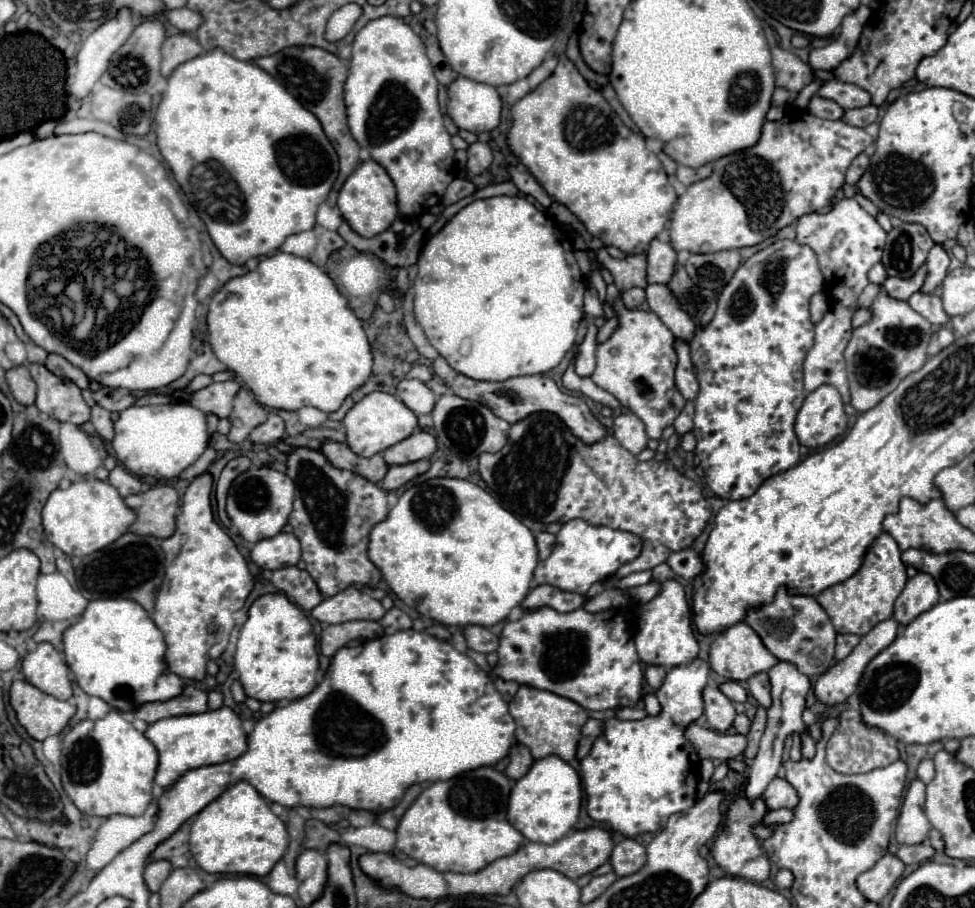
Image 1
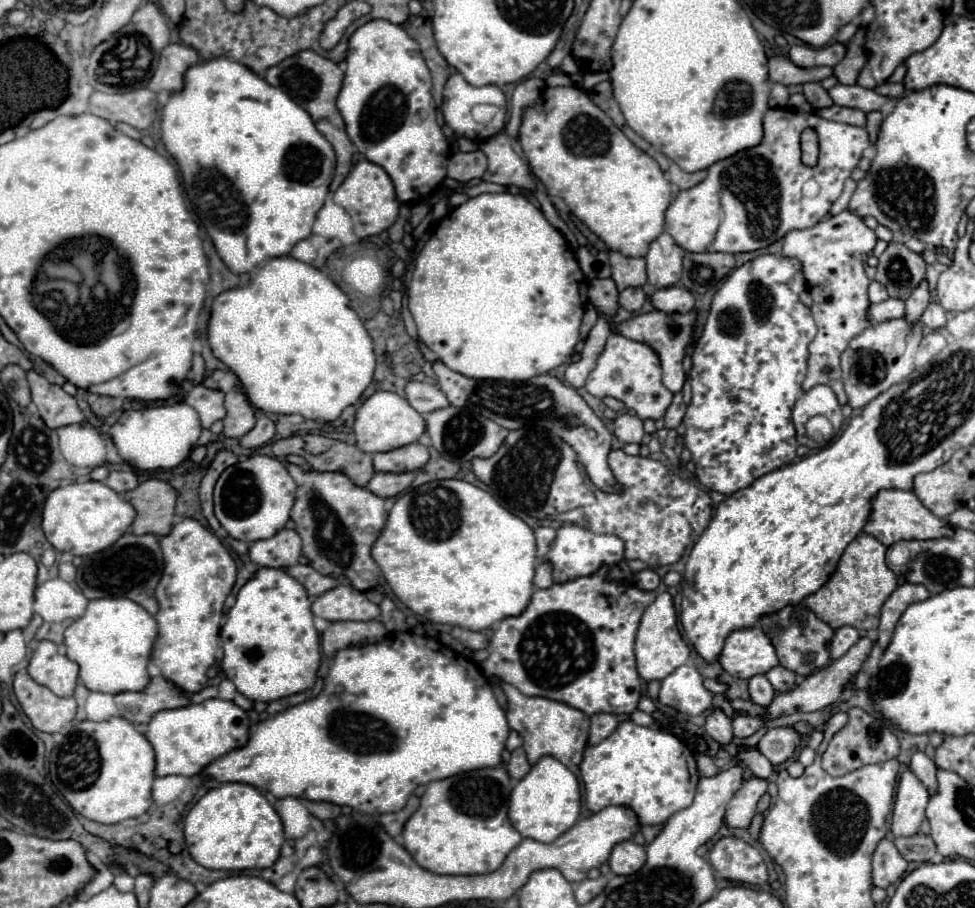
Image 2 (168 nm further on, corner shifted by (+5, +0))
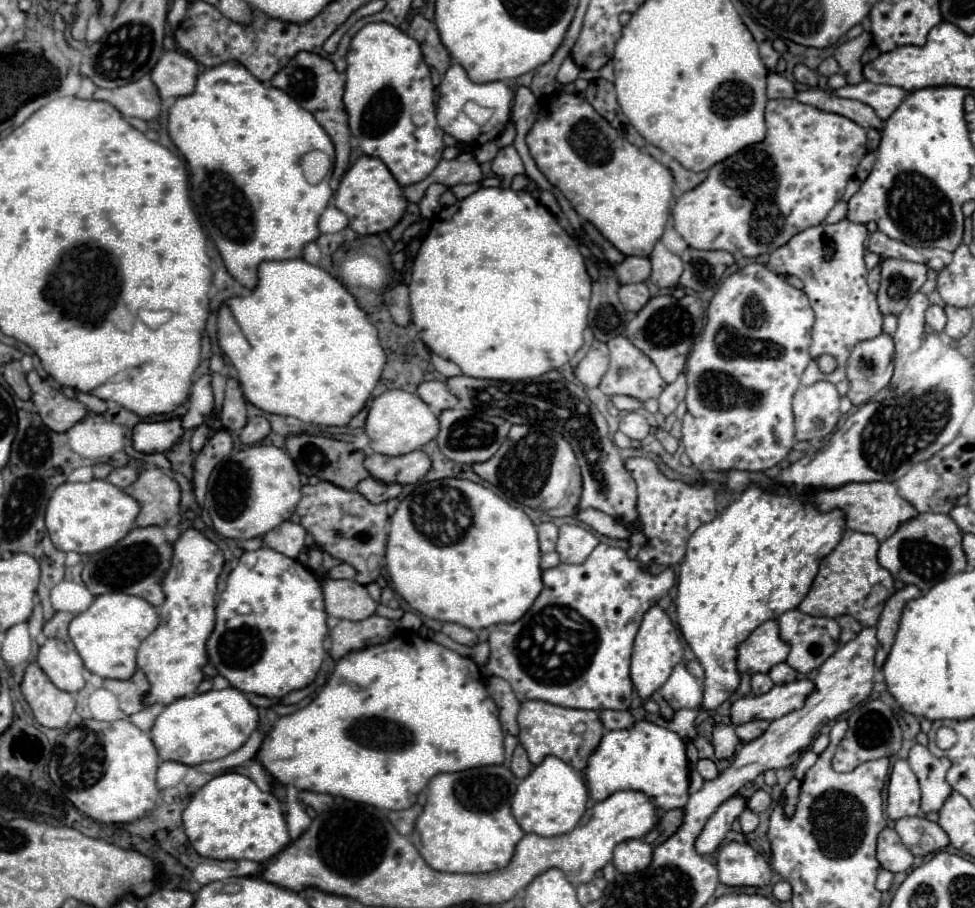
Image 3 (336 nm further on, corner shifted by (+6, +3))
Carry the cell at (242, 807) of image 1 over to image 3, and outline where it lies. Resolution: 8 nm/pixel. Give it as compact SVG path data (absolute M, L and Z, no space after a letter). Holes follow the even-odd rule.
M222 773L210 779L184 809L184 831L198 855L210 859L250 859L268 861L288 843L288 823L280 801L258 789L258 785L240 773Z

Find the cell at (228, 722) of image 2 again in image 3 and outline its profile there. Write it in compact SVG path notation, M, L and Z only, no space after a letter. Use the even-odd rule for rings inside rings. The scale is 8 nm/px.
M234 687L222 691L206 691L196 697L180 697L166 705L158 715L150 735L160 759L184 765L200 765L204 761L222 759L240 749L250 733L258 727L258 709Z

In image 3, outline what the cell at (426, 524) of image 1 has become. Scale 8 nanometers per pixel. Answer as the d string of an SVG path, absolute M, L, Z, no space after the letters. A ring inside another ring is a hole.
M440 479L420 483L404 497L390 519L386 567L398 595L420 615L450 621L468 629L484 629L498 623L518 621L540 595L542 569L536 525L522 511L500 499L484 485L466 479Z

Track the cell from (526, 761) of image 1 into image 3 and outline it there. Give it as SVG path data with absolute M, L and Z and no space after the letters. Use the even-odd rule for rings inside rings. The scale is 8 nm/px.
M518 745L518 747L514 749L514 757L512 757L510 769L512 769L512 773L514 773L516 777L520 777L520 779L524 779L524 777L532 771L532 763L528 761L528 755L526 755L526 751L524 751L522 745Z

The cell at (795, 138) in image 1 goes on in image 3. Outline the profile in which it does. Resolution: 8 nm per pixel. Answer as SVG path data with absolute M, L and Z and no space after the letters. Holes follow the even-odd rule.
M772 99L768 101L766 105L766 127L768 127L768 135L764 141L756 143L756 145L750 145L742 151L738 151L736 155L724 159L722 163L714 165L710 171L708 171L708 177L706 181L702 181L698 187L694 187L692 191L686 191L674 205L672 209L672 219L674 219L674 229L684 237L684 241L692 247L692 249L722 249L722 251L728 251L728 253L740 253L744 257L758 257L758 255L764 255L764 253L772 253L774 249L782 247L784 243L788 243L796 233L808 229L808 227L814 227L814 225L820 225L828 211L836 205L836 199L838 195L842 193L844 195L844 189L846 189L846 183L850 177L856 175L856 169L858 169L858 163L862 161L864 153L866 153L866 129L860 127L858 123L850 121L848 117L842 117L842 115L836 115L836 113L824 113L822 109L816 109L812 105L804 105L796 99Z

